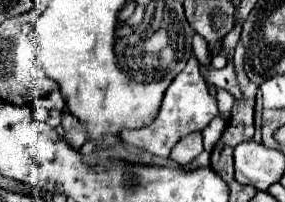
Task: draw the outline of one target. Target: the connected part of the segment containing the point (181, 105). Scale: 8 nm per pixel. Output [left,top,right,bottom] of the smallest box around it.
[123,57,217,157]

